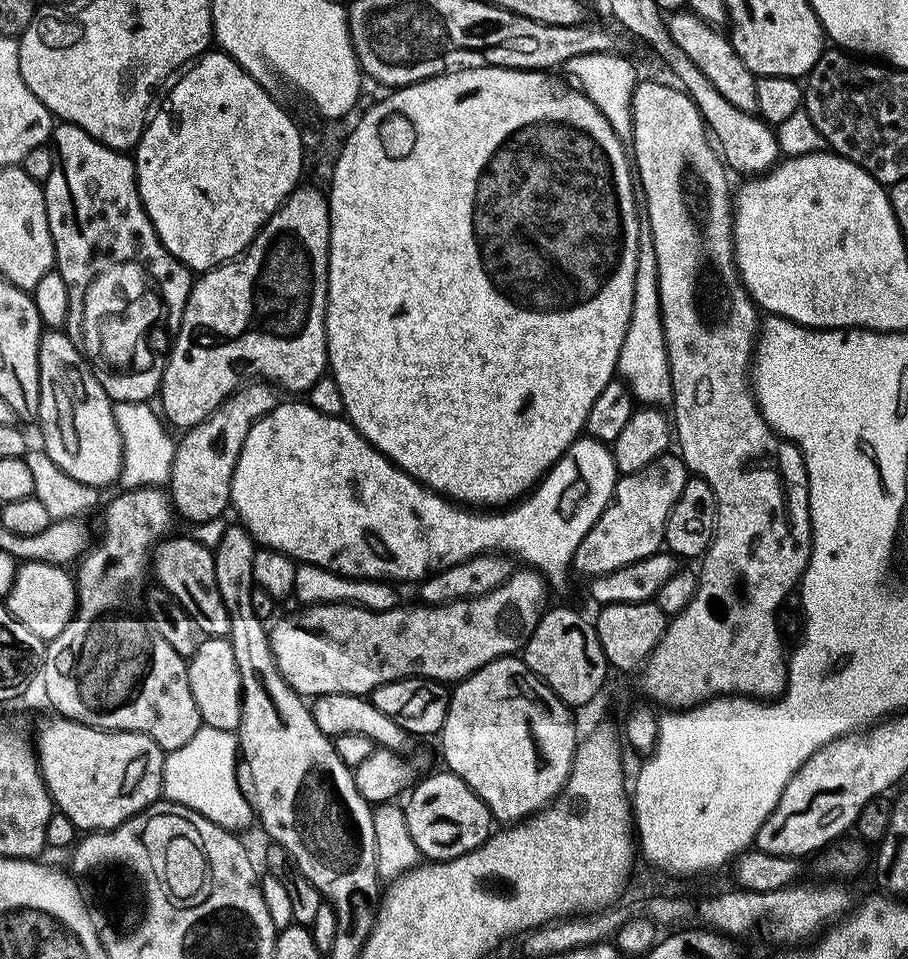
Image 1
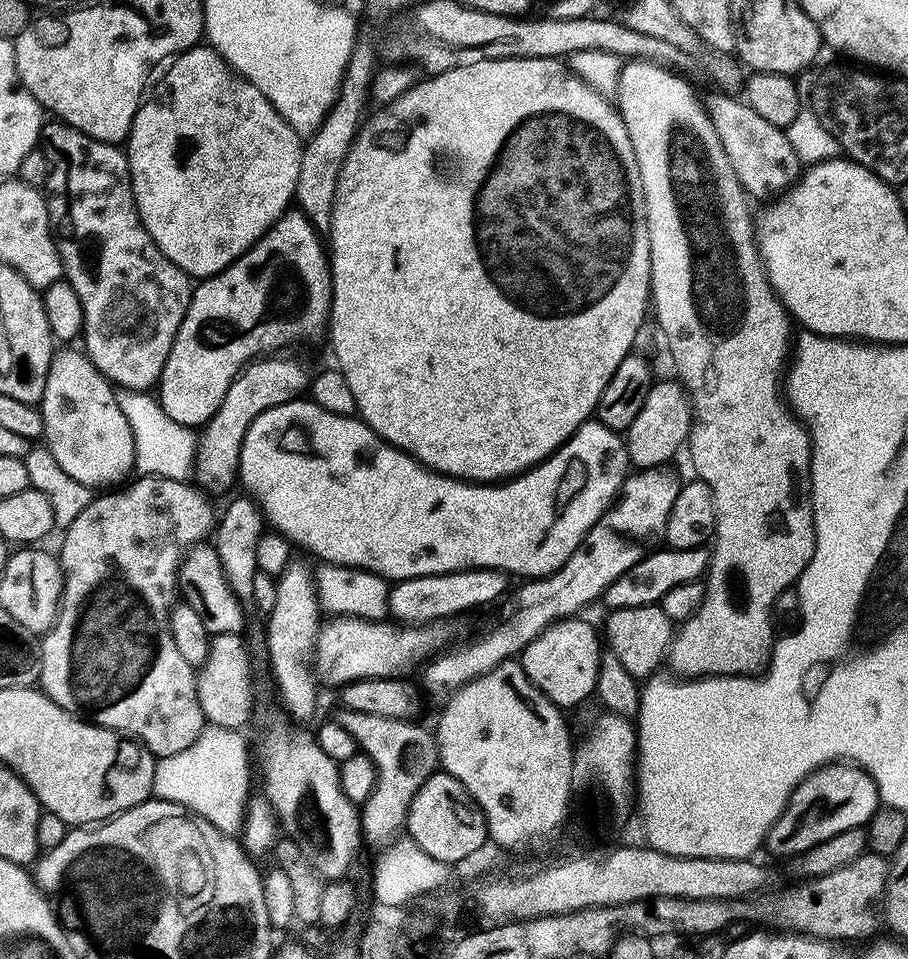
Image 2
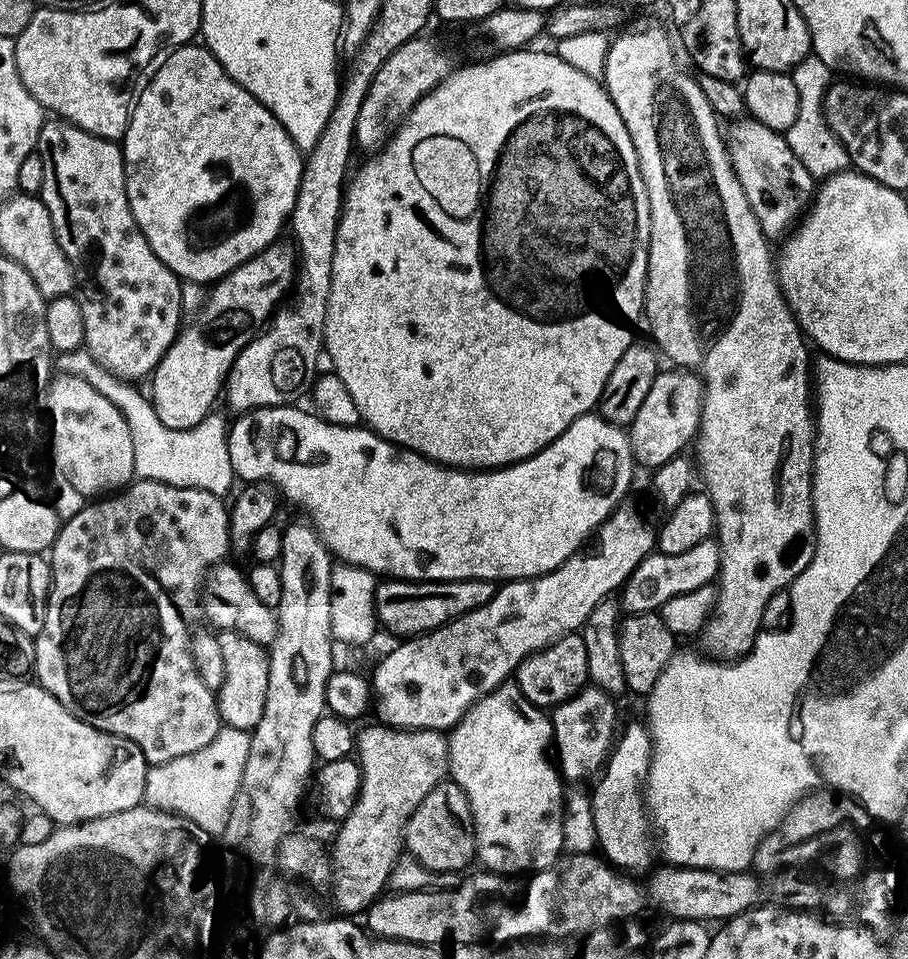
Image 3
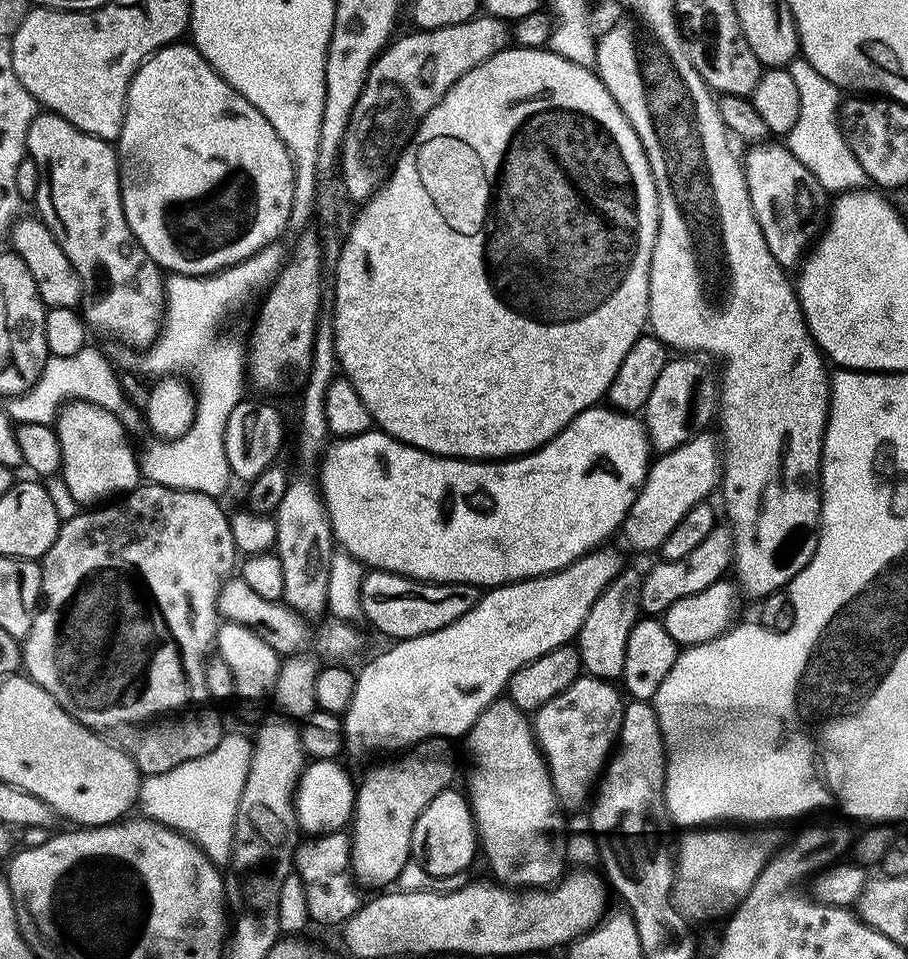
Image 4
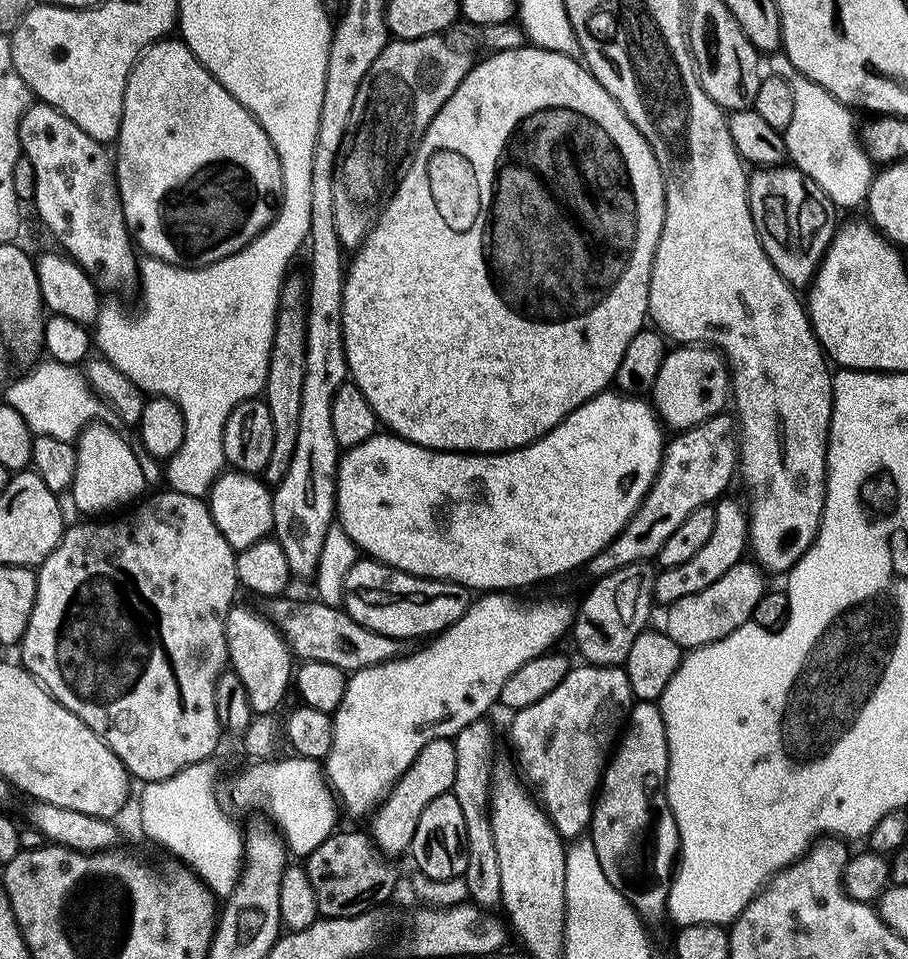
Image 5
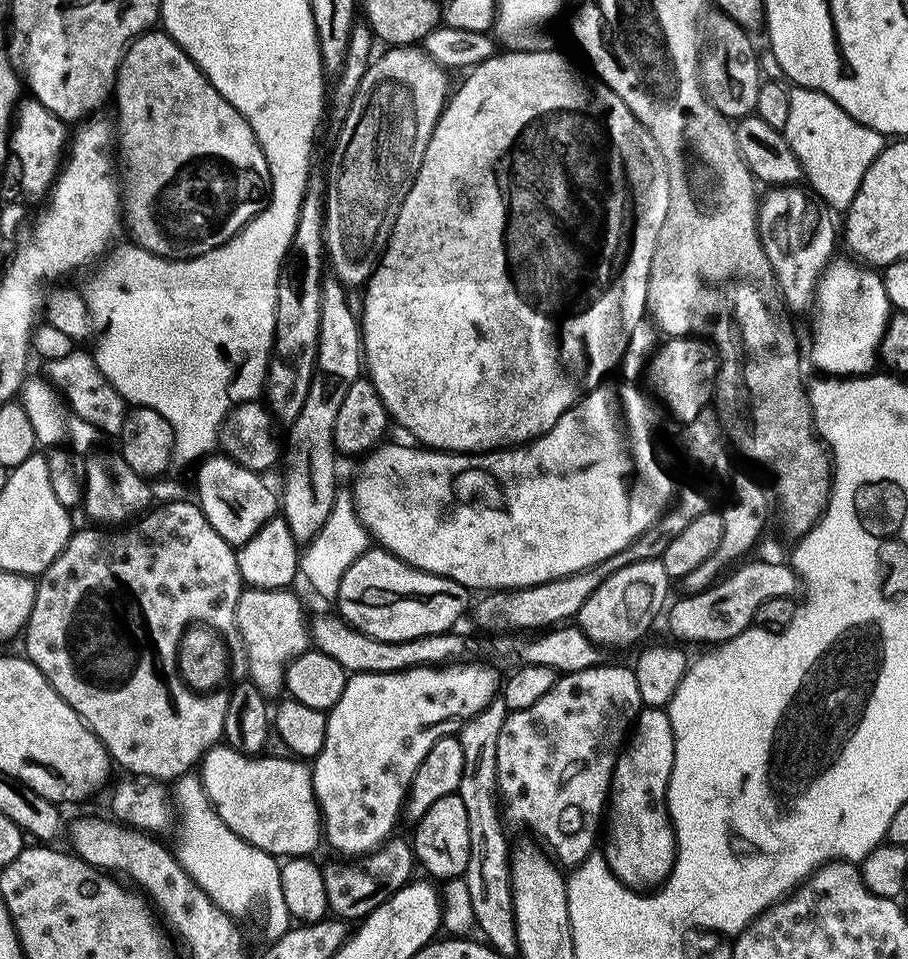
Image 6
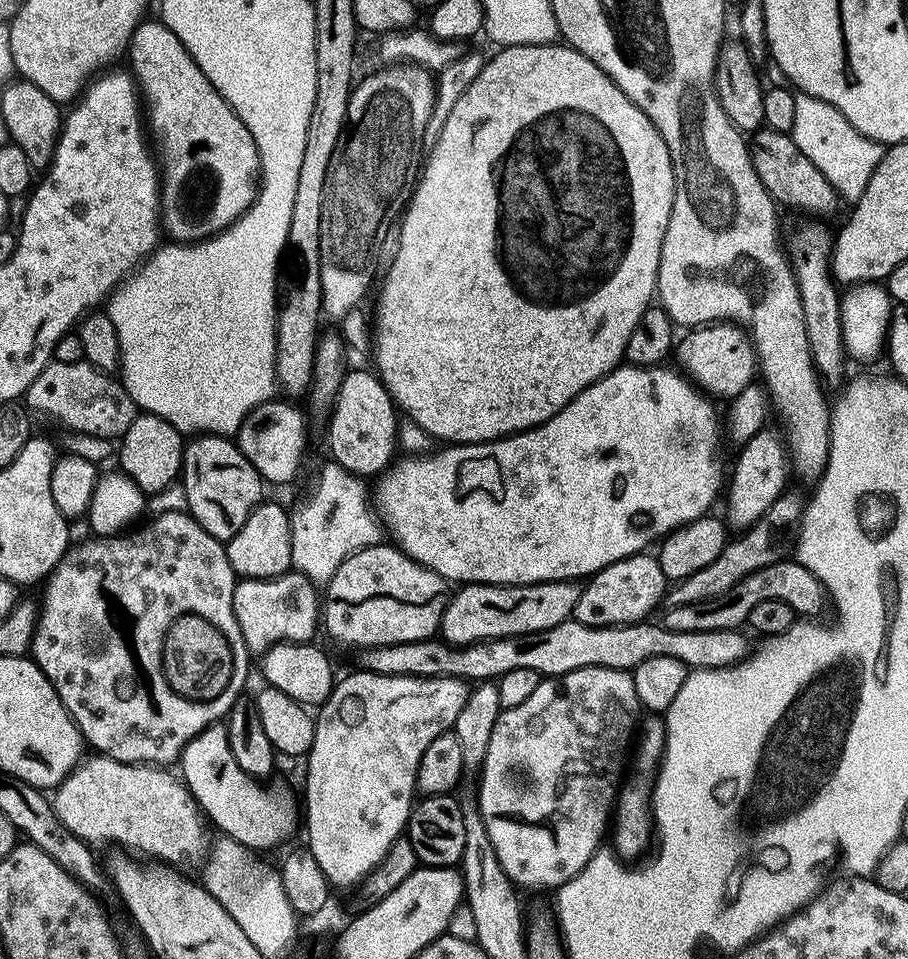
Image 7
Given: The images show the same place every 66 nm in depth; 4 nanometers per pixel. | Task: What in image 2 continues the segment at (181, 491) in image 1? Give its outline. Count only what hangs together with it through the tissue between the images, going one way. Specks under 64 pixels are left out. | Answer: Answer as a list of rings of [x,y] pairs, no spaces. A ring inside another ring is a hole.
[[[269,354],[247,364],[232,379],[218,410],[203,425],[196,442],[194,480],[205,493],[224,492],[237,479],[240,467],[240,451],[244,445],[246,430],[266,410],[282,406],[286,402],[305,395],[310,384],[307,372],[296,360],[287,360],[284,354]]]

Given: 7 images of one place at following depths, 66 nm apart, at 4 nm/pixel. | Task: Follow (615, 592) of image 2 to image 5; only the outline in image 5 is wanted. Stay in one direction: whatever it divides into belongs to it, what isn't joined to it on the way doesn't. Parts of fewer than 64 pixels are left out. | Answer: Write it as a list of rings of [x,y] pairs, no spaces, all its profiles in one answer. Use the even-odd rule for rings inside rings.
[[[721,498],[716,501],[714,507],[714,530],[710,533],[710,542],[698,550],[687,562],[682,562],[682,566],[673,568],[660,568],[656,572],[654,582],[654,600],[657,605],[667,606],[678,602],[678,598],[686,598],[689,594],[698,594],[698,590],[706,590],[706,586],[711,586],[713,582],[718,582],[726,570],[733,568],[735,564],[741,563],[749,551],[748,542],[748,509],[743,503],[736,500]]]

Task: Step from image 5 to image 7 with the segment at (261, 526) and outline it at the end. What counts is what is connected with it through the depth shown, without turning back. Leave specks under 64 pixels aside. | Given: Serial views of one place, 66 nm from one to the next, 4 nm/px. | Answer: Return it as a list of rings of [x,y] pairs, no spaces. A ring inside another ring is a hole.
[[[200,434],[184,445],[182,483],[186,490],[187,511],[211,536],[226,542],[246,526],[246,518],[265,499],[266,482],[229,437]]]

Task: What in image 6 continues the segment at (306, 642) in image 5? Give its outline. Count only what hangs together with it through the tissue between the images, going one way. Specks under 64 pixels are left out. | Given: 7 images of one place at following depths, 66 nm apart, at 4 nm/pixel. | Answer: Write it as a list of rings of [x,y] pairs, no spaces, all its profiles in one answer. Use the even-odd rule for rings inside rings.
[[[339,615],[316,616],[310,620],[310,640],[314,645],[315,651],[326,654],[338,662],[349,672],[355,674],[365,672],[366,674],[390,674],[391,672],[404,672],[407,668],[422,668],[425,666],[443,666],[453,662],[463,661],[472,652],[472,644],[464,636],[459,636],[459,631],[443,632],[442,634],[430,634],[422,638],[410,638],[406,642],[382,642],[373,636],[362,634],[356,628],[350,627],[348,623],[340,619]]]

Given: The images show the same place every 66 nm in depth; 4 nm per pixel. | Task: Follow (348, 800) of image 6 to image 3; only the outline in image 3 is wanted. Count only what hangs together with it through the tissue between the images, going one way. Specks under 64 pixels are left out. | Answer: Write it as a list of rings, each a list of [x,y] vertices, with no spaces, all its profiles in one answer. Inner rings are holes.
[[[621,506],[604,519],[596,529],[594,539],[566,558],[560,568],[544,576],[533,576],[530,580],[501,583],[485,604],[466,615],[454,618],[449,624],[427,634],[401,639],[393,652],[386,653],[377,662],[376,669],[370,675],[374,704],[376,700],[375,719],[390,728],[421,728],[447,733],[456,727],[469,706],[505,683],[529,654],[550,646],[558,638],[579,633],[594,606],[623,588],[638,562],[642,562],[642,558],[646,558],[655,548],[656,532],[648,525],[647,518],[636,508]]]

